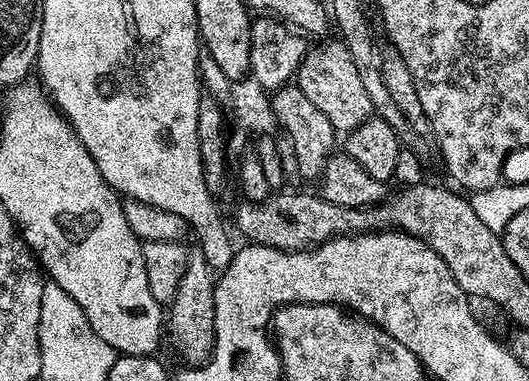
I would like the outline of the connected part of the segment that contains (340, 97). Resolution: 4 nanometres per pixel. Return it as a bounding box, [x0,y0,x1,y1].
[294,37,374,133]

